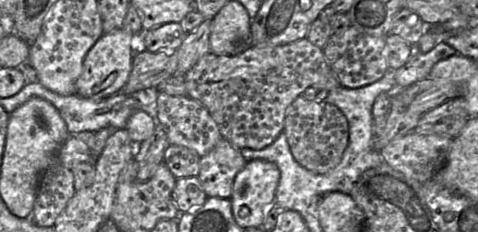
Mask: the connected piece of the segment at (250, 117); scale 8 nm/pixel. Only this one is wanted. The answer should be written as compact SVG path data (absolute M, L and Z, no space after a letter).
M302 38L294 42L258 47L246 46L240 52L223 56L211 51L183 76L187 96L204 105L216 122L222 138L238 148L262 149L271 144L283 131L285 115L291 103L308 87L330 91L340 85L337 77L326 63L322 49Z

